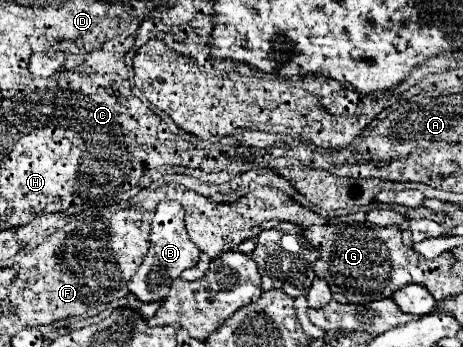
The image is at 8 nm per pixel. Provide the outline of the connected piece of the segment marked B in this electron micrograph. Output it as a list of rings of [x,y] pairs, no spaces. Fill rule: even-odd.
[[[160,202],[152,220],[150,232],[150,250],[138,268],[138,272],[128,282],[128,290],[136,294],[142,302],[160,302],[168,296],[168,288],[174,278],[178,278],[184,270],[194,268],[200,258],[200,248],[188,238],[184,226],[184,208],[180,202]]]

